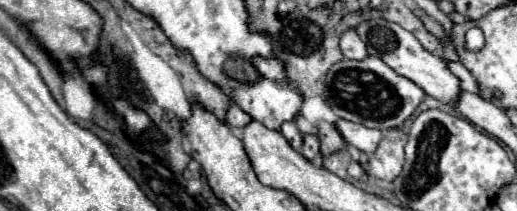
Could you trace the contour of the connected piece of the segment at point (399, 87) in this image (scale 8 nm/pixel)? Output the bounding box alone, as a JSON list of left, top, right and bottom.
[324,58,424,132]

